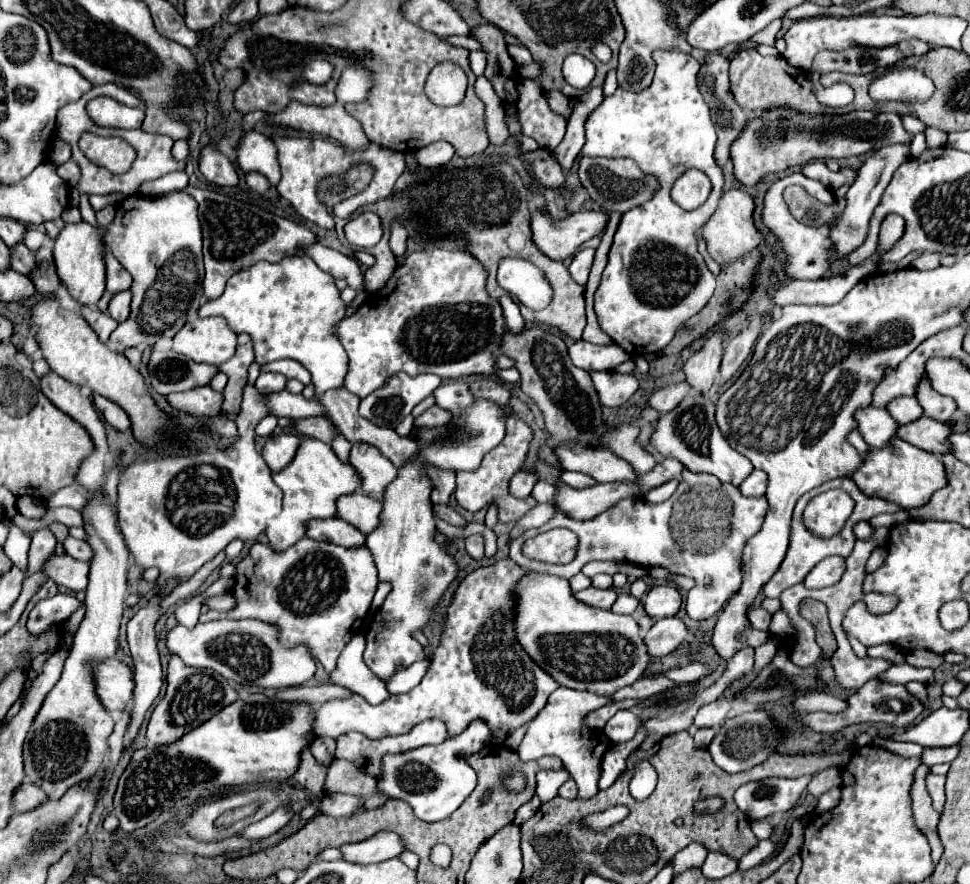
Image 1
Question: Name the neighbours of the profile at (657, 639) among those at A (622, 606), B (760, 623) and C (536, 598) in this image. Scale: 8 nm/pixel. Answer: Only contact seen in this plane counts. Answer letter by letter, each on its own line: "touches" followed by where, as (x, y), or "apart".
A: apart
B: apart
C: touches (646, 646)

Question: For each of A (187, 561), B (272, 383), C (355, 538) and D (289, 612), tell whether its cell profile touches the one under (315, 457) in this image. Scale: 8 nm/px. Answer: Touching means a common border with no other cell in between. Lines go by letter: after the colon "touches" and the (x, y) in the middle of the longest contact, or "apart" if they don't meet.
A: touches (281, 501)
B: apart
C: touches (316, 518)
D: touches (286, 548)

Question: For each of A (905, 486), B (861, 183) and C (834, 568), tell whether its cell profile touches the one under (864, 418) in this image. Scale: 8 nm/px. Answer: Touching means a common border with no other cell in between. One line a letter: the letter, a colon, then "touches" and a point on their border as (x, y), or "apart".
A: touches (885, 445)
B: apart
C: apart

